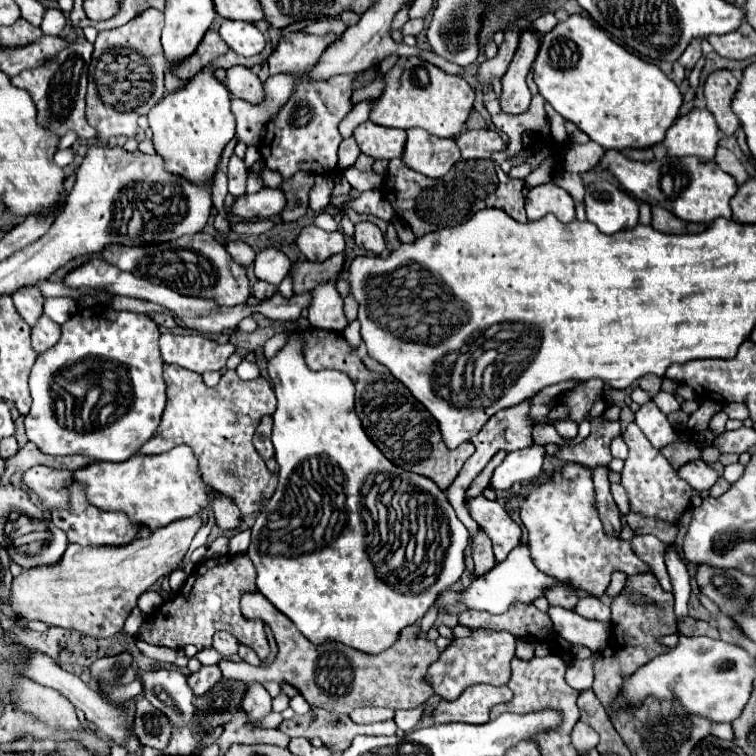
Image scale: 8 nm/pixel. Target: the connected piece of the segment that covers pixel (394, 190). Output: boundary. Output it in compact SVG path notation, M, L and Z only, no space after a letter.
M475 129L465 131L455 139L461 149L461 159L451 167L451 171L439 179L423 177L421 173L403 165L401 159L389 161L387 175L381 187L385 199L393 205L399 219L403 219L415 237L423 237L443 227L457 227L471 219L473 213L481 209L503 209L509 217L519 223L527 223L523 181L509 179L505 171L491 159L493 151L505 151L507 143L495 129Z

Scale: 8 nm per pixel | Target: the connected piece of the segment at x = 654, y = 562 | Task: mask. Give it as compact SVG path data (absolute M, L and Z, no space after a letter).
M637 535L637 537L631 541L631 545L633 545L637 557L643 559L647 565L651 565L651 569L653 569L653 573L655 573L659 585L661 585L667 593L671 593L671 581L669 581L669 575L667 575L667 569L665 569L665 561L663 561L667 545L661 543L661 541L659 541L657 537L653 537L653 535Z

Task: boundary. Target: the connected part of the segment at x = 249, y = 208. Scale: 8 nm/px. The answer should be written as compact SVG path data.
M263 187L253 195L245 195L245 197L241 195L239 199L235 199L231 213L241 217L243 221L253 221L253 219L265 219L277 215L281 213L283 207L285 207L285 195L279 189Z

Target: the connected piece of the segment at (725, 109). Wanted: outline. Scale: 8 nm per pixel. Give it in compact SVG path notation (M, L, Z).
M715 71L707 77L705 83L705 99L707 99L707 109L713 113L719 129L725 135L733 135L739 127L737 115L731 111L731 99L737 91L737 79L733 77L731 71Z

